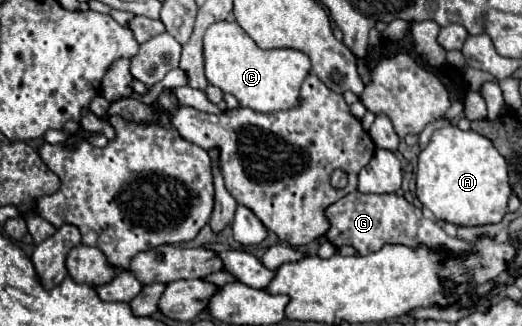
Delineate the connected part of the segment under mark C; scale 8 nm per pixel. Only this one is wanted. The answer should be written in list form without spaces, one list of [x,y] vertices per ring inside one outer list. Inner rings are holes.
[[[217,21],[203,37],[205,77],[223,93],[231,93],[239,105],[259,113],[291,109],[299,103],[299,87],[305,81],[311,65],[309,57],[297,49],[261,49],[241,29],[237,21]]]

